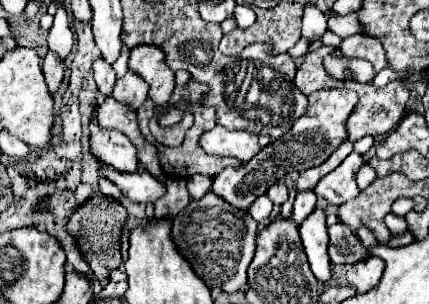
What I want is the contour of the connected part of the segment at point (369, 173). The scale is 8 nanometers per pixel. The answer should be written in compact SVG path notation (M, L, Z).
M365 163L356 175L356 182L360 191L366 189L375 179L375 170L368 163Z

